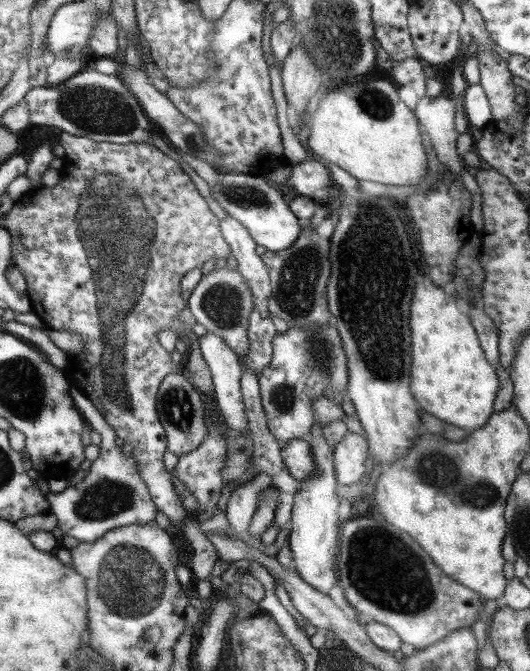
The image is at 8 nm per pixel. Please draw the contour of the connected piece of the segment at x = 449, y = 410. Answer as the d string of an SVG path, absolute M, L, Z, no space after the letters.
M432 282L416 286L412 302L412 380L410 394L424 412L470 432L482 428L494 413L499 388L492 364L484 358L482 346L470 320L458 310L453 297Z

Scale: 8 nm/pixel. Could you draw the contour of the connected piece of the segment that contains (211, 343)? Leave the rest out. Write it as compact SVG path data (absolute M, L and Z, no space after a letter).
M206 332L199 337L200 352L208 364L214 384L214 400L218 403L218 409L226 421L226 425L231 430L239 432L243 438L247 438L249 431L248 418L246 418L246 406L244 406L244 396L241 390L242 364L239 356L228 346L218 334Z

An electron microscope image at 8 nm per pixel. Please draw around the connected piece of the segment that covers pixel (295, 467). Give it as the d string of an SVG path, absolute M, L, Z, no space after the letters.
M303 439L288 442L283 448L285 467L298 482L310 480L317 472L317 465L313 458L312 446Z

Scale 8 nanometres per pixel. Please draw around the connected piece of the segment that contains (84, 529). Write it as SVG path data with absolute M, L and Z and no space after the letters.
M74 386L70 389L70 396L74 400L78 410L86 420L87 424L99 435L102 435L102 442L100 442L100 456L94 460L88 475L82 481L74 481L64 492L54 494L46 491L46 499L50 506L50 514L56 515L56 524L62 530L64 535L72 536L80 542L96 542L98 538L102 538L106 532L112 529L128 526L133 524L146 525L146 523L156 522L157 507L154 505L150 497L146 482L139 476L137 470L137 463L133 458L133 453L126 457L122 453L121 448L116 446L117 436L112 429L112 426L106 422L106 419L99 410L92 404L92 401L86 397L78 387Z

